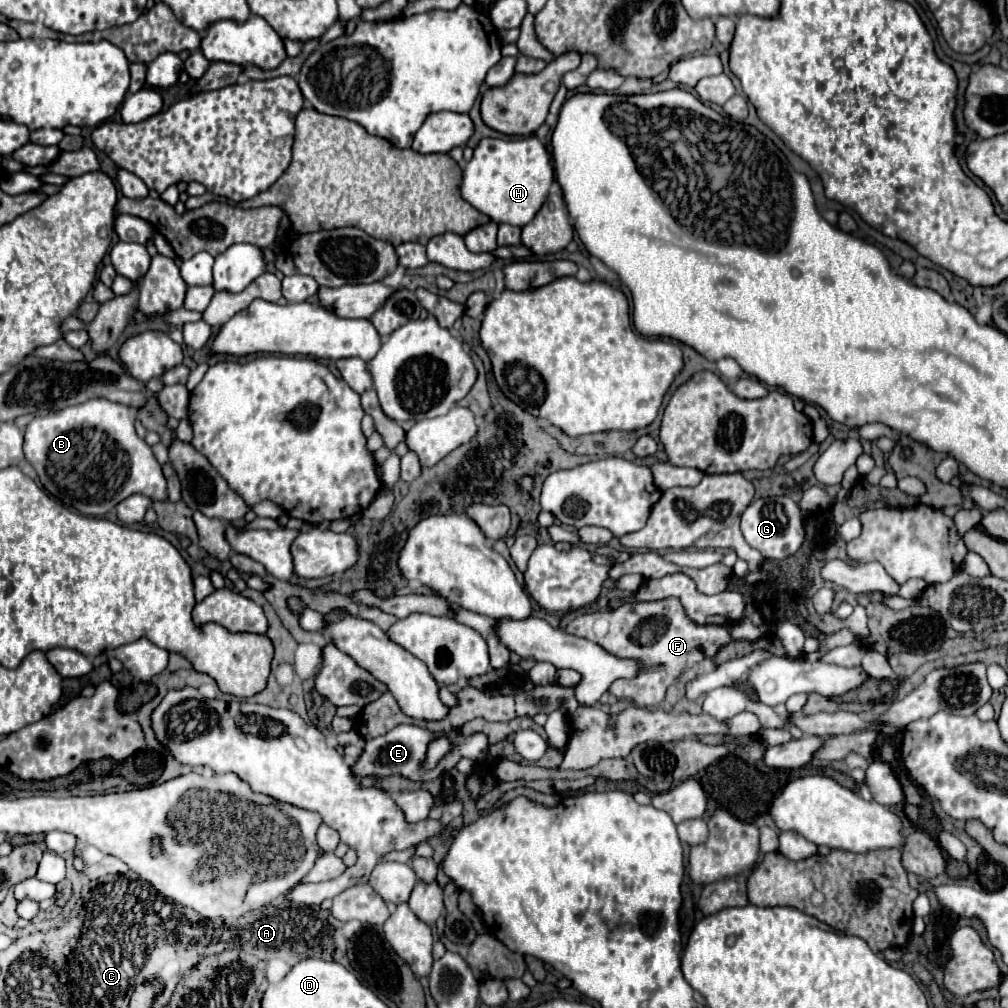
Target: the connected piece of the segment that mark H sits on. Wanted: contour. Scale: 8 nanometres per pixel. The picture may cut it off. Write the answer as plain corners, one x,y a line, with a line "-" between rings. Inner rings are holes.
534,135
520,139
482,139
464,169
462,197
494,223
524,227
540,211
552,181
554,171
550,157

